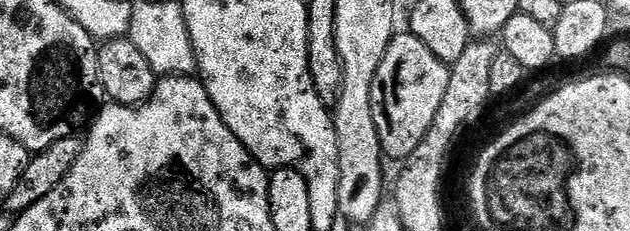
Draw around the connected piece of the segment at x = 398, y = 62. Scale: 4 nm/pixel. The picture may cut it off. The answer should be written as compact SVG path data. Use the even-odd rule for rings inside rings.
M410 32L396 33L380 67L377 68L372 84L373 124L380 138L380 148L388 159L406 160L411 153L425 140L425 132L433 124L441 100L449 89L450 66L446 66L417 36Z

